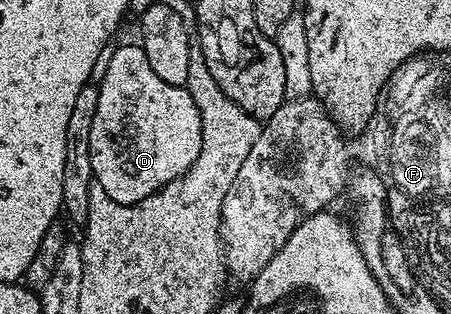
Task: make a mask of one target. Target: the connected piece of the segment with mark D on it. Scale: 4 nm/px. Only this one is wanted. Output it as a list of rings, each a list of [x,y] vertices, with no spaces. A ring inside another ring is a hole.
[[[126,45],[125,47],[116,47],[116,52],[107,66],[106,75],[98,84],[100,92],[98,93],[98,105],[94,112],[93,124],[90,127],[89,153],[90,164],[93,166],[92,178],[95,183],[102,185],[106,197],[110,197],[116,203],[130,205],[150,197],[155,191],[162,190],[167,183],[173,183],[178,177],[182,177],[198,161],[198,153],[202,153],[202,117],[198,105],[194,105],[194,97],[190,97],[187,86],[169,85],[167,81],[162,81],[158,73],[150,66],[150,61],[146,61],[146,53],[140,46]]]

